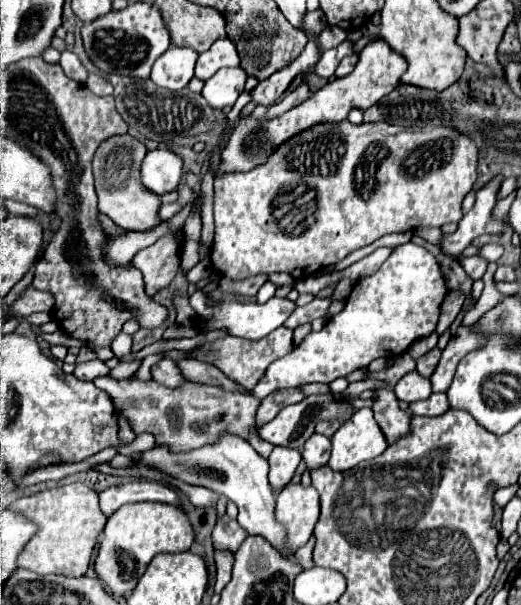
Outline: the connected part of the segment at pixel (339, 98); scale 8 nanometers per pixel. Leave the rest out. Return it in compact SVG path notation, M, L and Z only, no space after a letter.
M371 40L359 52L357 66L351 74L327 82L323 88L313 92L311 98L307 98L303 104L291 108L283 116L279 116L275 120L265 120L265 118L255 120L251 116L239 118L237 128L233 130L229 142L221 150L223 162L221 162L219 172L247 172L253 166L263 164L267 160L265 156L269 156L273 148L277 148L279 144L283 144L287 138L295 136L297 132L301 132L313 124L319 124L319 122L341 122L347 118L347 112L353 106L365 110L365 108L377 104L383 96L387 96L399 84L401 74L405 70L407 70L407 62L393 48L389 48L389 44L385 40Z

